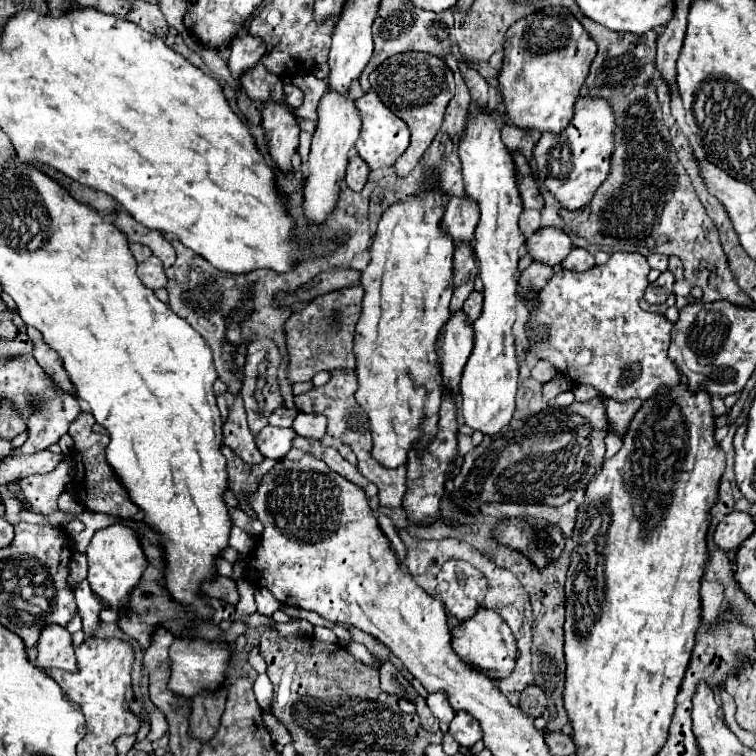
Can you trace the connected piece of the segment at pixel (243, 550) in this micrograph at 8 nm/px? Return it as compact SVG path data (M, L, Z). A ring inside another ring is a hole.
M236 526L231 529L228 545L241 554L249 554L253 549L253 543L249 535Z

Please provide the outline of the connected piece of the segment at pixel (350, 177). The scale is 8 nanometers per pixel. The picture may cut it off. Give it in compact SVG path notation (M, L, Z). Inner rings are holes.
M352 155L344 181L352 191L362 191L362 187L368 181L368 173L370 173L370 167L366 167L366 163L358 155Z

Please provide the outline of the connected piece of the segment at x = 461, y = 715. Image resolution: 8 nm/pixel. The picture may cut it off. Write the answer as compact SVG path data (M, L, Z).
M456 711L450 723L450 733L462 747L472 747L478 739L482 739L482 729L478 727L478 721L470 719L466 711Z

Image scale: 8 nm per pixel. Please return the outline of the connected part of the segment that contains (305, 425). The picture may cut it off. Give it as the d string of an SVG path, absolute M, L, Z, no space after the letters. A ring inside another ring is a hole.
M298 413L294 419L294 431L308 439L322 439L326 433L326 417L316 413Z

